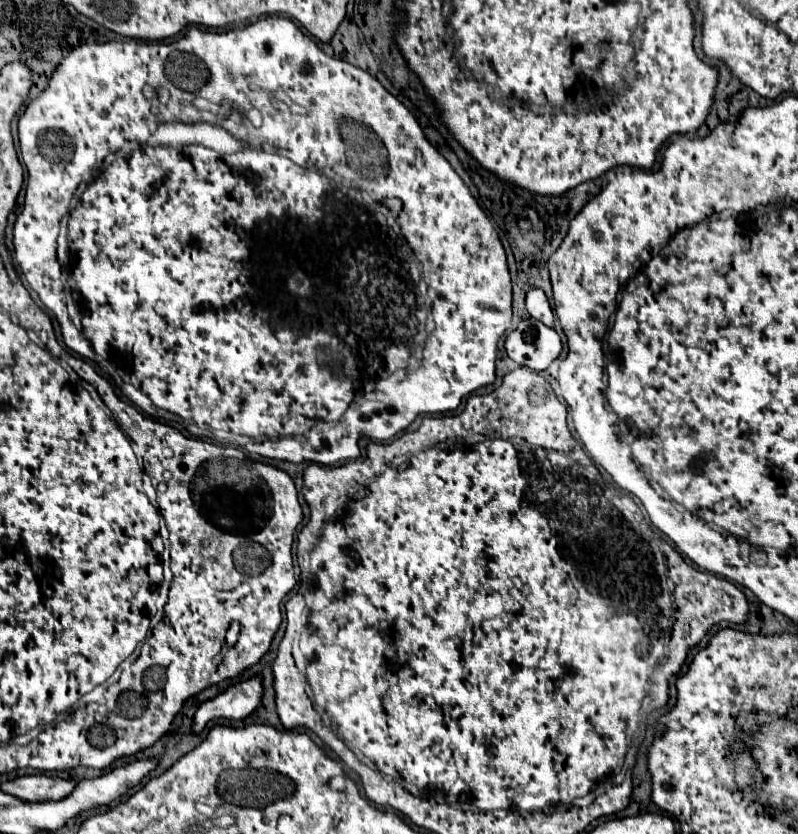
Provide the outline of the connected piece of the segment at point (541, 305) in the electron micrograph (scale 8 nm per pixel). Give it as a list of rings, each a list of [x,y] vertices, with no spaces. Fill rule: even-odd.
[[[531,289],[525,297],[525,307],[533,319],[545,323],[547,327],[553,327],[553,309],[543,289]]]

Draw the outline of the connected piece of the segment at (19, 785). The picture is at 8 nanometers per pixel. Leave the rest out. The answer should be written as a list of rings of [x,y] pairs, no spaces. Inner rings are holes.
[[[25,775],[1,785],[1,791],[21,797],[23,801],[49,801],[63,799],[75,789],[73,779],[59,779],[47,775]]]

